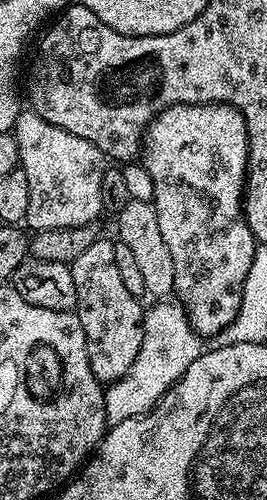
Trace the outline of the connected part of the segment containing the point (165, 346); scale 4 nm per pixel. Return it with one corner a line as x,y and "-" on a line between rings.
176,301
157,303
160,303
157,307
149,306
145,310
142,349
138,349
134,365
130,365
128,372
116,382
107,384
104,408
109,424
121,423
152,410
156,402
175,387
182,373
186,373
186,369
190,369
190,365
194,365
196,358
202,354
201,336
193,329
187,311

